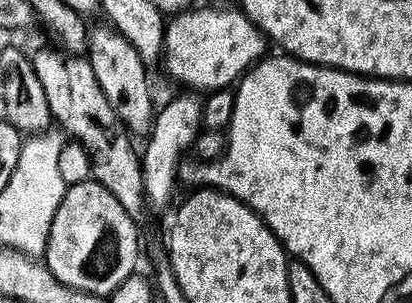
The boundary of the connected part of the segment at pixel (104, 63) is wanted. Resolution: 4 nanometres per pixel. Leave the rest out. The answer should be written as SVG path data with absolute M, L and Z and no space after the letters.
M91 26L88 31L88 58L92 65L92 73L96 73L96 81L100 81L100 89L104 89L104 97L108 97L108 105L120 117L131 136L149 136L154 125L156 103L150 96L150 79L146 76L147 64L143 63L140 53L132 49L128 40L115 31L113 26Z

